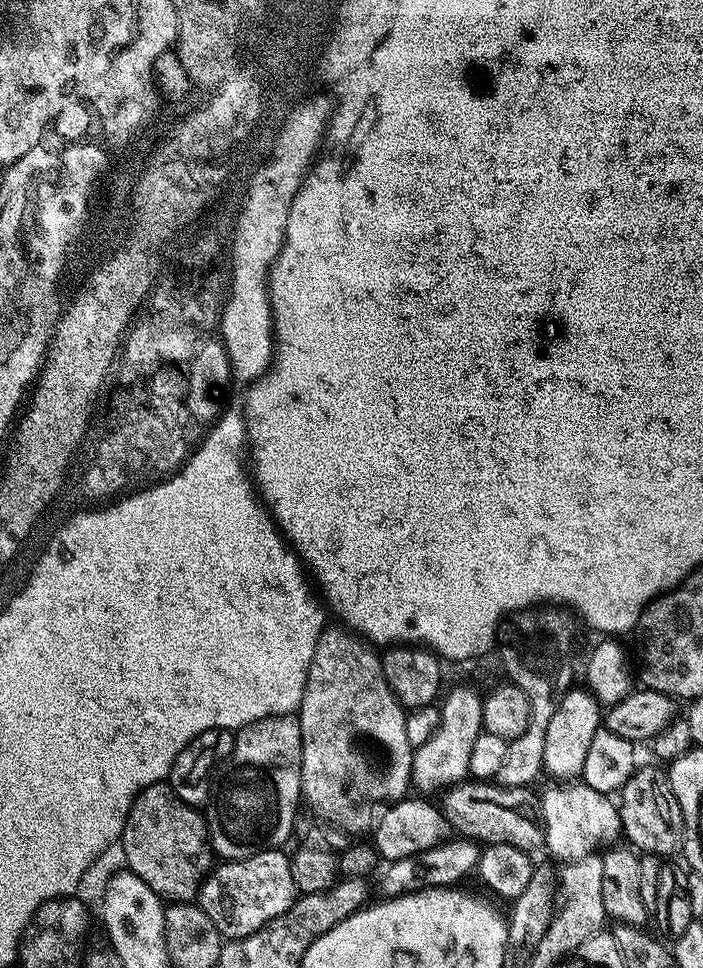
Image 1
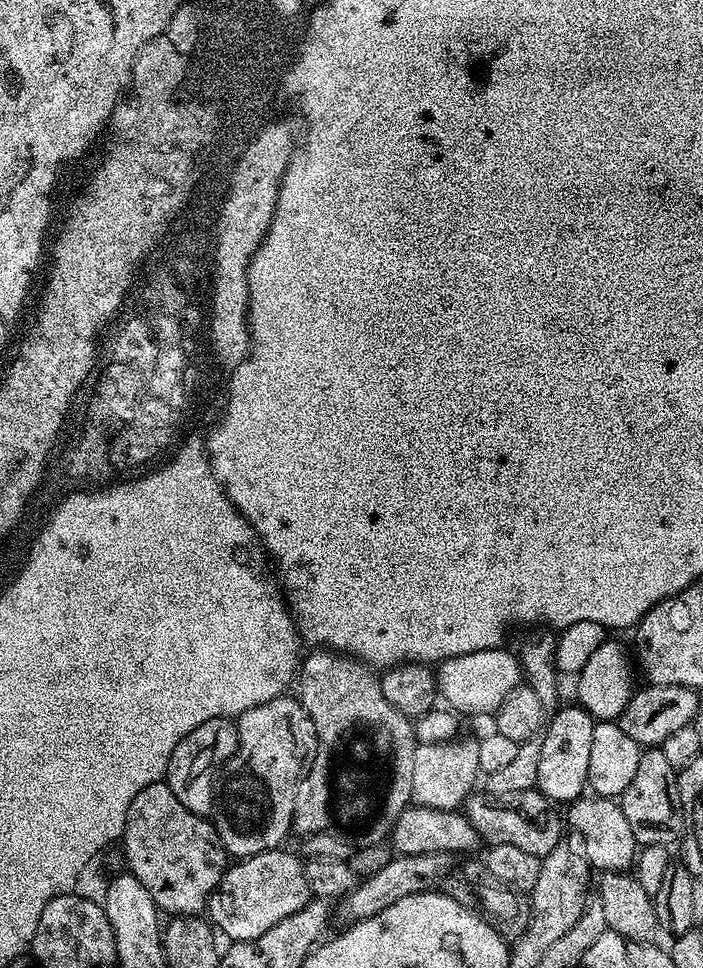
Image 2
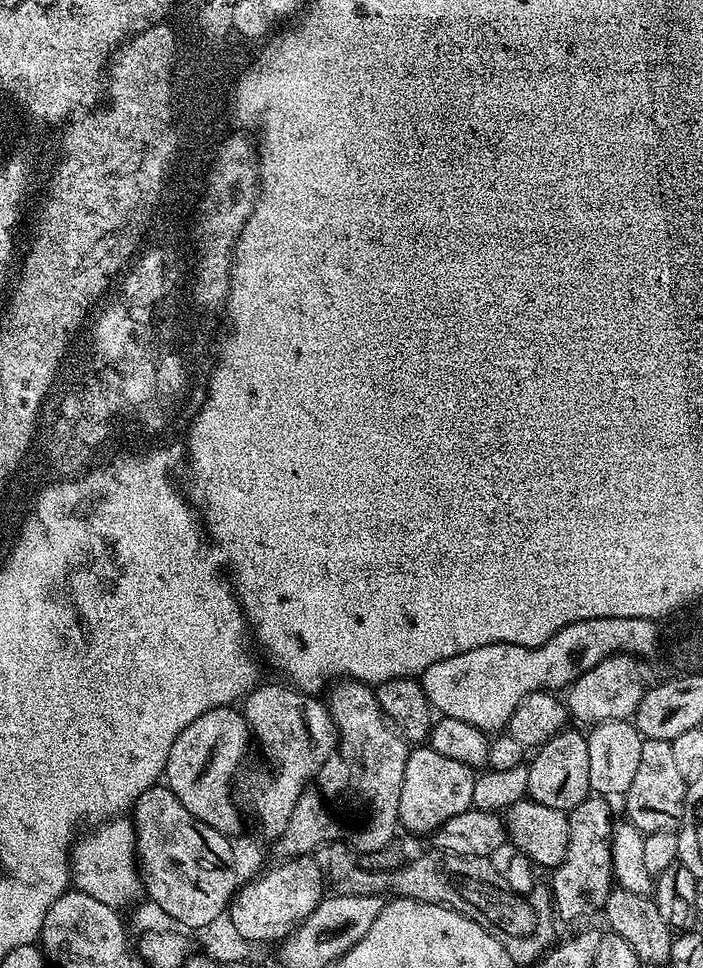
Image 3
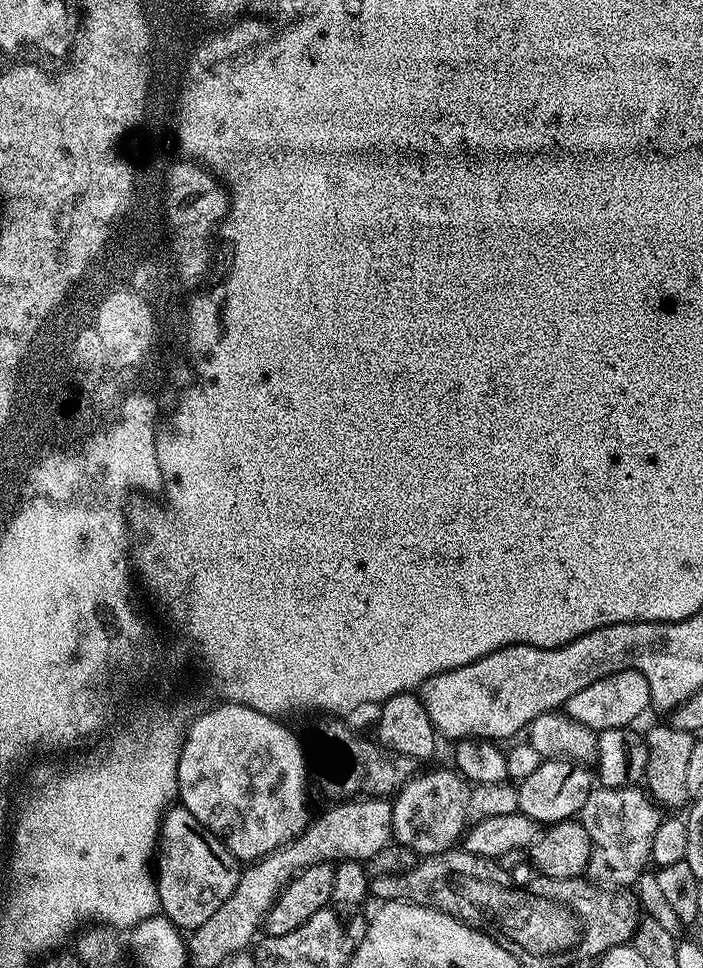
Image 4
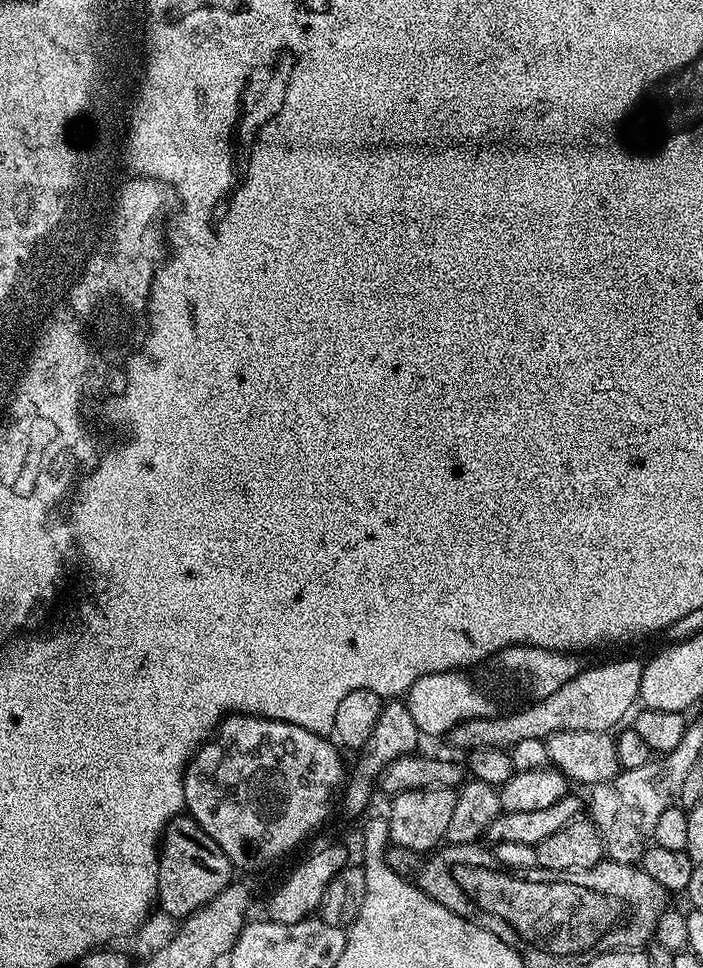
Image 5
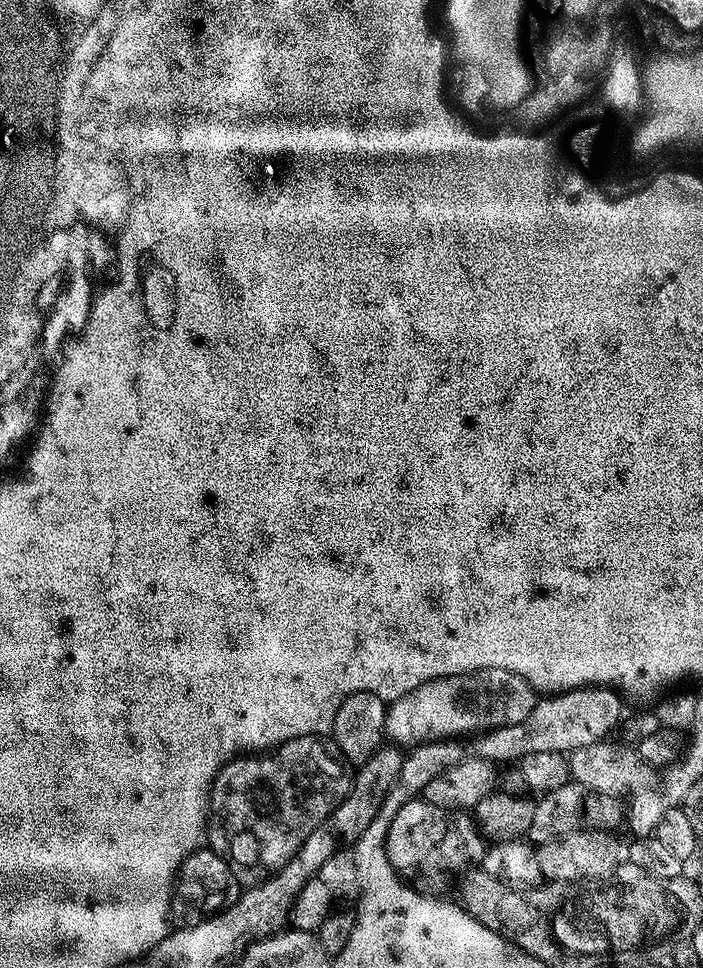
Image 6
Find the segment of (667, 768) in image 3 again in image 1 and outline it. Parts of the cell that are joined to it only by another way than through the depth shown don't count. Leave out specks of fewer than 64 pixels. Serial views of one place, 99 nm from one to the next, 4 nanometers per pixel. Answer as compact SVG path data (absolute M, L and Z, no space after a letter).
M637 767L633 771L632 777L625 782L624 787L618 793L618 807L620 813L620 826L623 835L628 835L627 843L633 849L649 856L659 856L661 858L672 858L681 851L684 842L684 819L680 813L678 802L672 793L672 787L668 785L667 775L656 768Z

